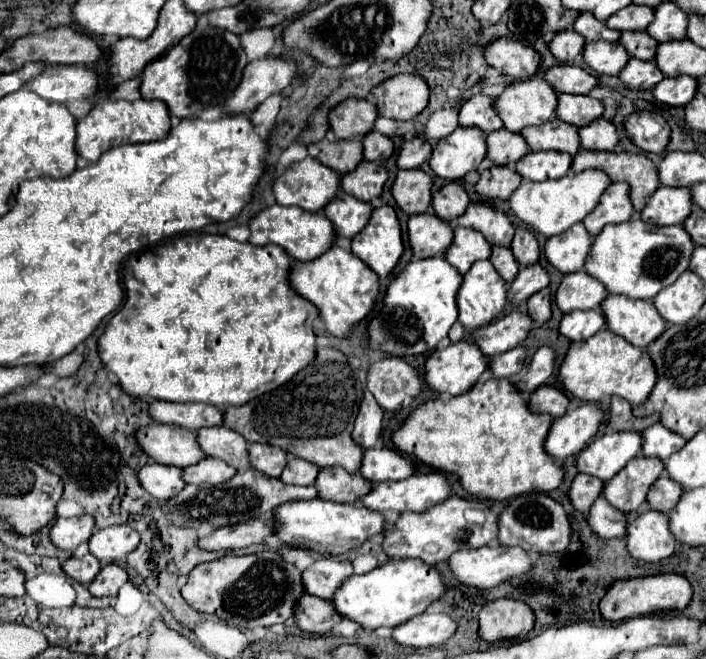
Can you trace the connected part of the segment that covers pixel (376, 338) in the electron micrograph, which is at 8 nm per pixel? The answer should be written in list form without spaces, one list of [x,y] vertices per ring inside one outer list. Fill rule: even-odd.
[[[443,255],[429,259],[413,259],[387,285],[383,307],[367,323],[367,349],[383,351],[393,357],[419,355],[437,347],[447,331],[457,321],[455,295],[461,285],[461,275]]]

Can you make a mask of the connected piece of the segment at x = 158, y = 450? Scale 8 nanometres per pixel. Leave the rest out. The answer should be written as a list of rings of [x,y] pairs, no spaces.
[[[147,425],[135,433],[141,449],[161,465],[189,467],[205,457],[195,441],[195,433],[177,425]]]

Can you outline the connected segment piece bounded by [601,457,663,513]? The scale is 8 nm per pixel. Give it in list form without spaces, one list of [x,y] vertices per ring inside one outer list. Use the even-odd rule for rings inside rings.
[[[635,457],[613,477],[613,481],[605,483],[603,497],[619,511],[633,513],[639,505],[645,503],[645,495],[651,483],[663,473],[663,461]]]

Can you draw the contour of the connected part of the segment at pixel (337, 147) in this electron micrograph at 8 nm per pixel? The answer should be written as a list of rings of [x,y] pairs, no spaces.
[[[321,139],[317,143],[311,143],[307,147],[307,151],[313,159],[327,165],[335,173],[339,171],[341,175],[353,171],[357,167],[357,163],[363,159],[361,139],[345,139],[345,141]]]

